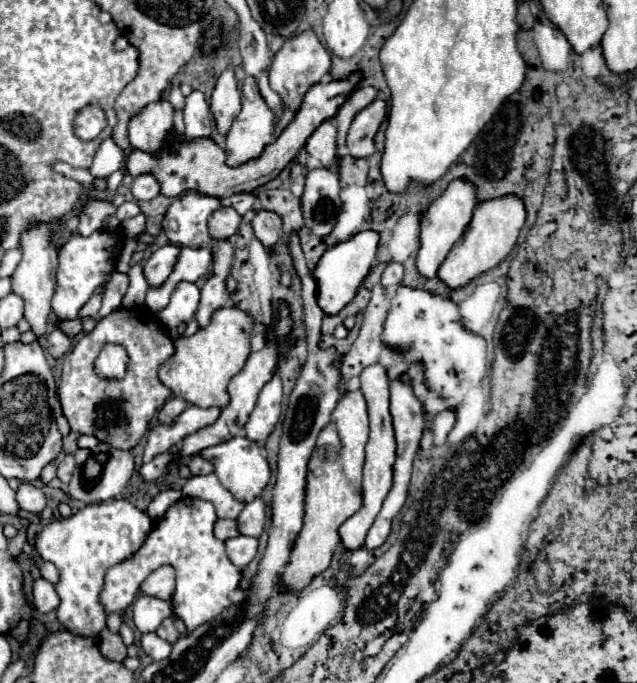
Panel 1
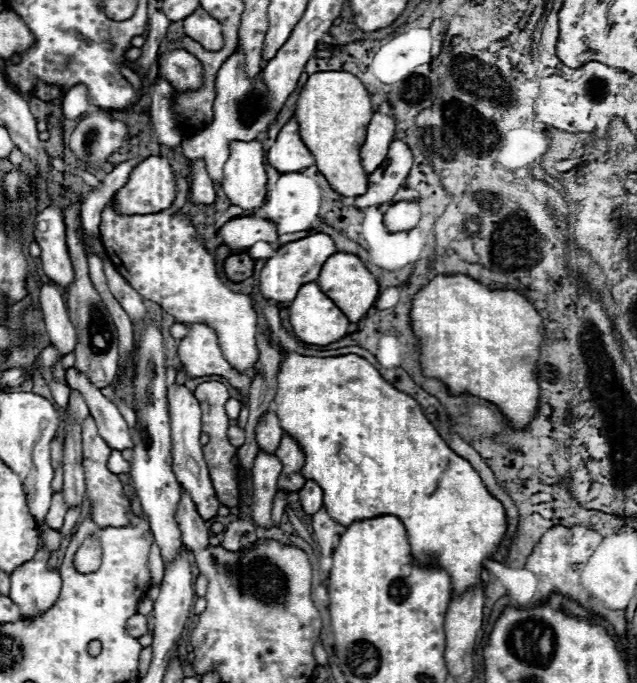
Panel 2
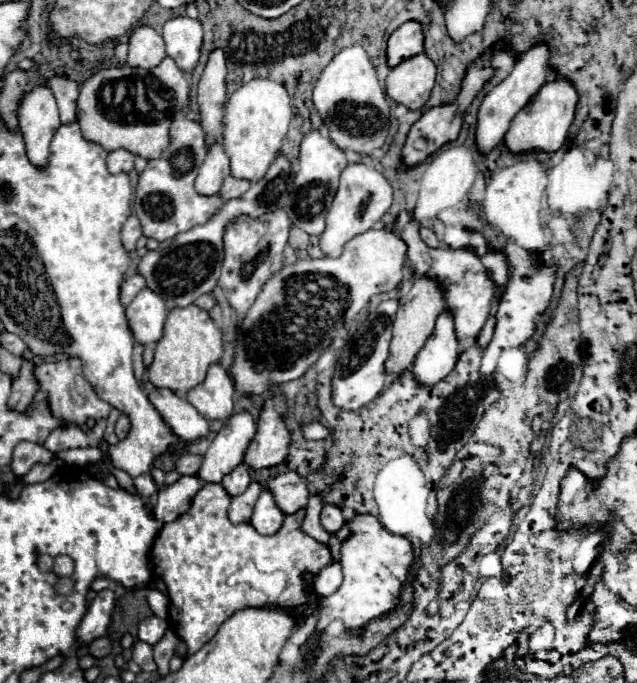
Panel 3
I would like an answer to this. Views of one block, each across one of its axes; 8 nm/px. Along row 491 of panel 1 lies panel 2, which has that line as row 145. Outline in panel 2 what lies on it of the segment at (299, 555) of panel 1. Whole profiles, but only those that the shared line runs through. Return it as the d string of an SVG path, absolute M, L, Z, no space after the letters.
M316 72L308 78L306 86L300 92L298 104L296 104L296 122L300 124L300 136L304 140L304 144L308 146L308 150L312 150L314 158L316 158L316 168L326 176L326 180L330 182L330 186L346 196L346 198L356 198L360 194L364 194L366 186L368 186L368 174L364 172L362 164L360 164L360 146L364 144L366 138L366 126L372 118L372 102L368 96L368 90L364 88L364 84L350 72Z

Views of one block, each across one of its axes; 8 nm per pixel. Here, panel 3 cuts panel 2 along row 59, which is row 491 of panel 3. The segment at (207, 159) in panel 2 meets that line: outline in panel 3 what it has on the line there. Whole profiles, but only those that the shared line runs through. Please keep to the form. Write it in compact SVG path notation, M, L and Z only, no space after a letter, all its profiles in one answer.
M246 464L236 466L236 468L234 468L230 474L226 474L224 480L222 480L222 486L226 488L226 492L228 492L230 496L242 494L242 492L248 488L248 484L250 484L250 470L248 470Z

